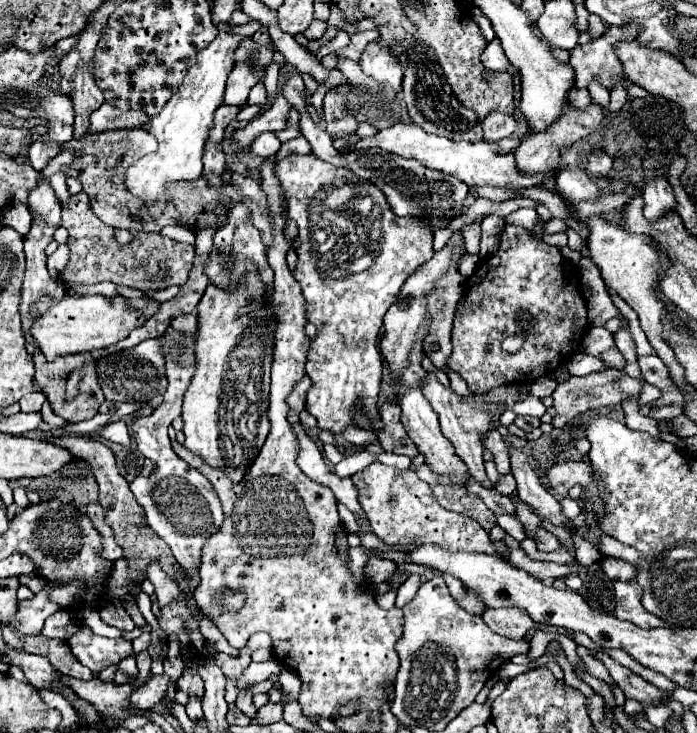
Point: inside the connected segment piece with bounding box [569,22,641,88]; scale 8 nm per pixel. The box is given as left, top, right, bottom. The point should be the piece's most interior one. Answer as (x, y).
(596, 58)

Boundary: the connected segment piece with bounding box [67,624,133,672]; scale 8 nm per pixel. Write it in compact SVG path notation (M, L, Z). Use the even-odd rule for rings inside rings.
M83 624L81 630L69 640L75 658L93 672L99 672L111 664L133 656L131 642L123 638L93 638L93 632Z

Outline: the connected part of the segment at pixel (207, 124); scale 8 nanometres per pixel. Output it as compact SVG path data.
M231 24L217 26L217 28L219 28L217 38L197 54L197 64L189 68L181 88L165 104L161 114L151 118L151 126L147 130L159 140L159 150L149 156L143 156L127 170L129 192L143 198L147 204L153 204L161 196L161 192L165 190L165 184L179 182L179 180L195 180L201 176L203 146L207 140L207 132L213 124L213 112L223 102L225 82L235 64L233 54L243 40L243 36L229 32Z

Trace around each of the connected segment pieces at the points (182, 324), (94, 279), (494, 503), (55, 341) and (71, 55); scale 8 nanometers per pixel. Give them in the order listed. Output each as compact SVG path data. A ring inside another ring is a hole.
M187 314L187 316L175 318L171 326L173 326L173 330L177 330L177 332L181 332L181 334L185 334L185 336L193 336L193 334L195 334L195 328L197 328L195 322L197 322L195 316L193 316L193 314Z
M79 192L75 196L69 196L69 200L61 204L61 226L69 230L69 240L67 246L71 250L69 262L65 270L61 272L61 282L77 282L77 284L97 284L97 282L113 282L121 286L131 286L131 288L165 288L165 286L181 286L187 282L189 268L193 266L193 252L195 248L191 244L181 244L171 238L165 238L161 234L145 234L145 232L135 232L131 244L121 246L115 240L115 228L105 226L91 210L89 198ZM159 264L165 264L167 280L153 280L153 276L159 272Z
M471 478L467 490L471 490L475 496L479 496L491 512L495 512L495 514L509 514L509 516L513 516L513 518L517 516L513 502L511 502L507 496L501 496L495 488L493 488L493 490L487 490L487 488L483 488L481 484L477 484L477 482Z
M65 296L61 302L53 302L51 298L41 298L37 304L35 324L31 326L31 334L37 340L41 352L47 360L57 356L77 354L77 352L93 352L99 348L107 348L119 340L125 340L131 330L143 326L147 322L141 310L131 308L123 296L105 298L105 296Z
M71 50L61 60L61 90L65 94L71 94L71 76L75 72L75 66L77 66L79 58L81 58L79 52L77 50Z

